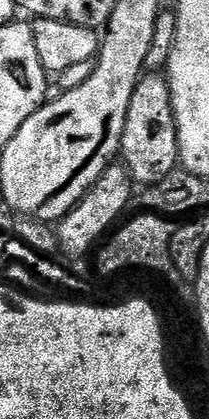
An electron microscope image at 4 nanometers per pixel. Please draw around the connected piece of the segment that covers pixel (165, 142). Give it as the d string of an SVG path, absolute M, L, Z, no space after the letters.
M146 73L139 78L132 93L132 105L128 107L128 121L122 138L121 162L131 179L138 185L164 181L180 163L178 153L178 125L174 116L170 81L162 73Z

